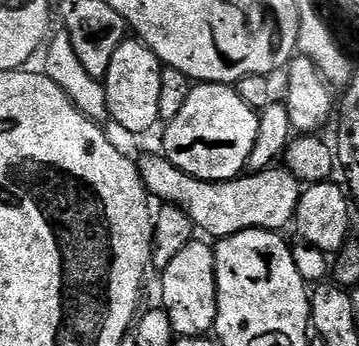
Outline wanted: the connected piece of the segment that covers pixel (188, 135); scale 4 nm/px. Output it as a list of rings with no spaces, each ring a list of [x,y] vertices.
[[[195,83],[188,94],[188,102],[184,102],[180,114],[165,125],[166,133],[162,136],[162,148],[167,160],[172,162],[184,174],[197,180],[234,180],[243,175],[248,154],[252,154],[252,146],[256,146],[259,113],[240,98],[237,87],[229,84]]]

